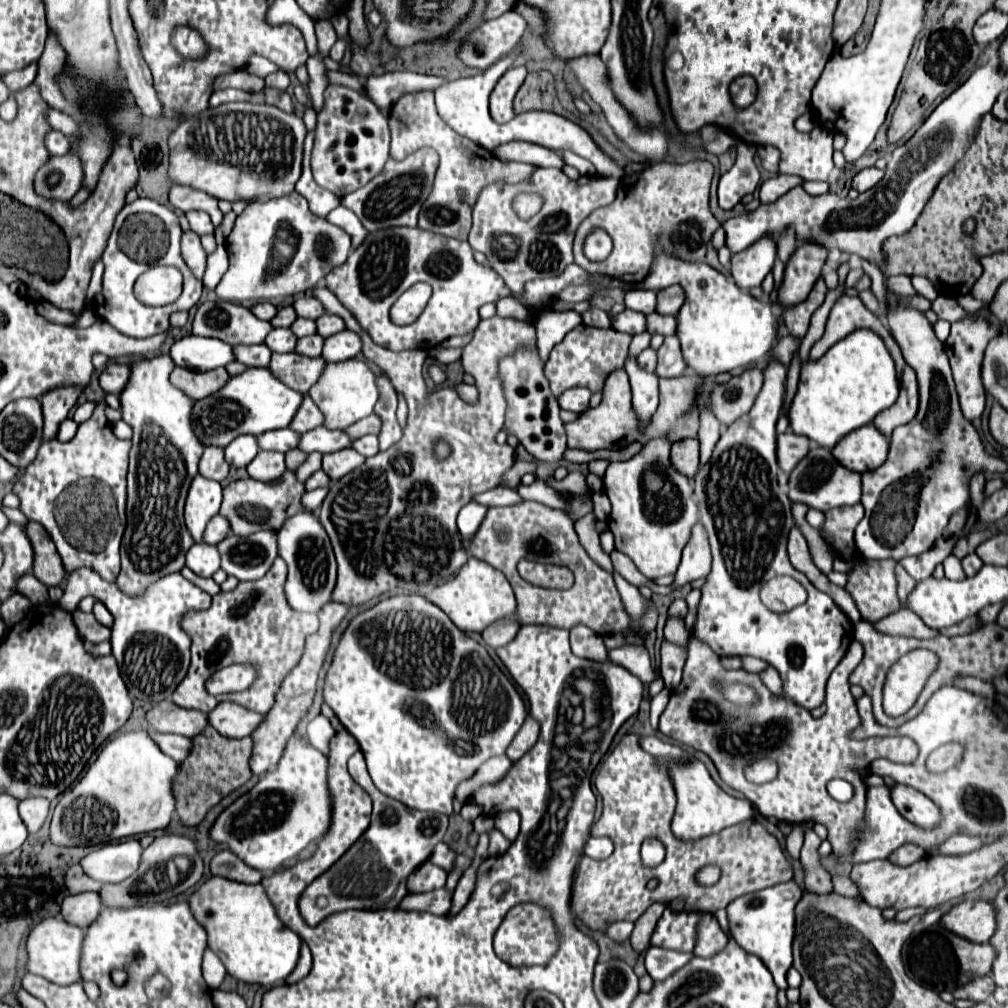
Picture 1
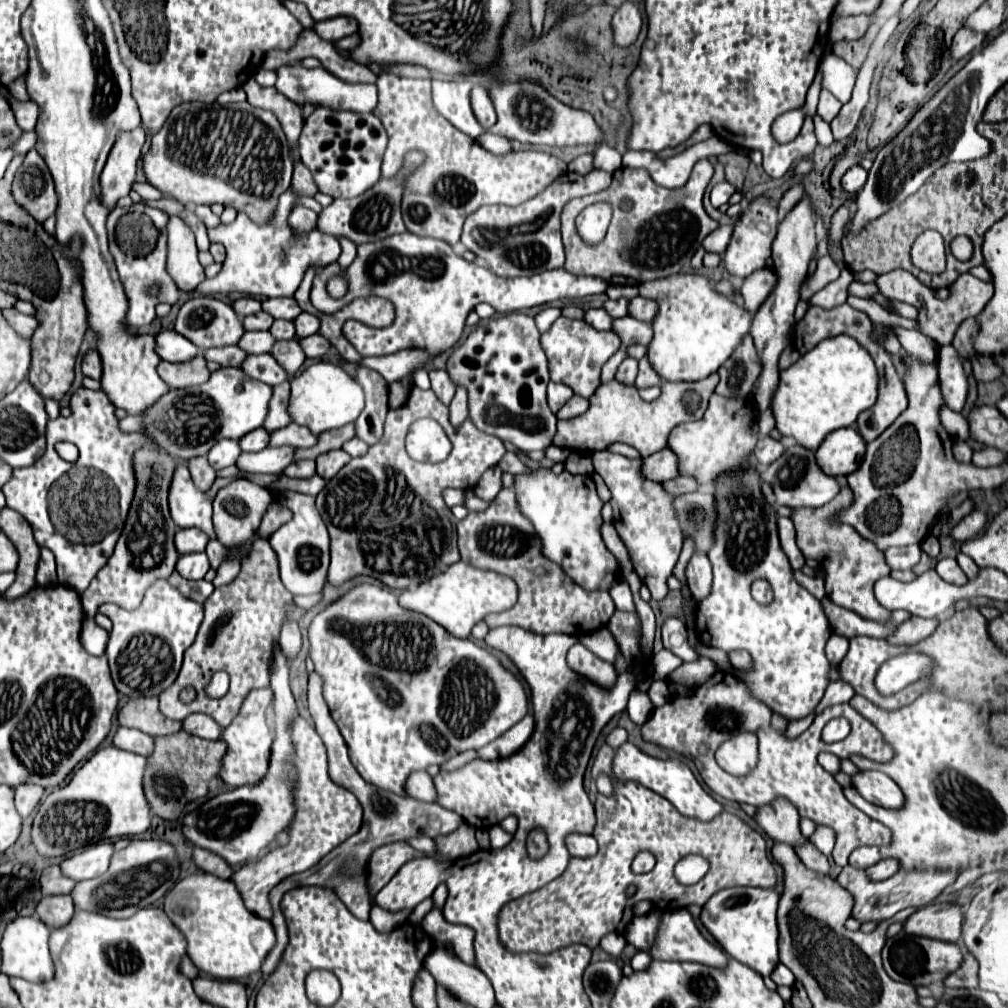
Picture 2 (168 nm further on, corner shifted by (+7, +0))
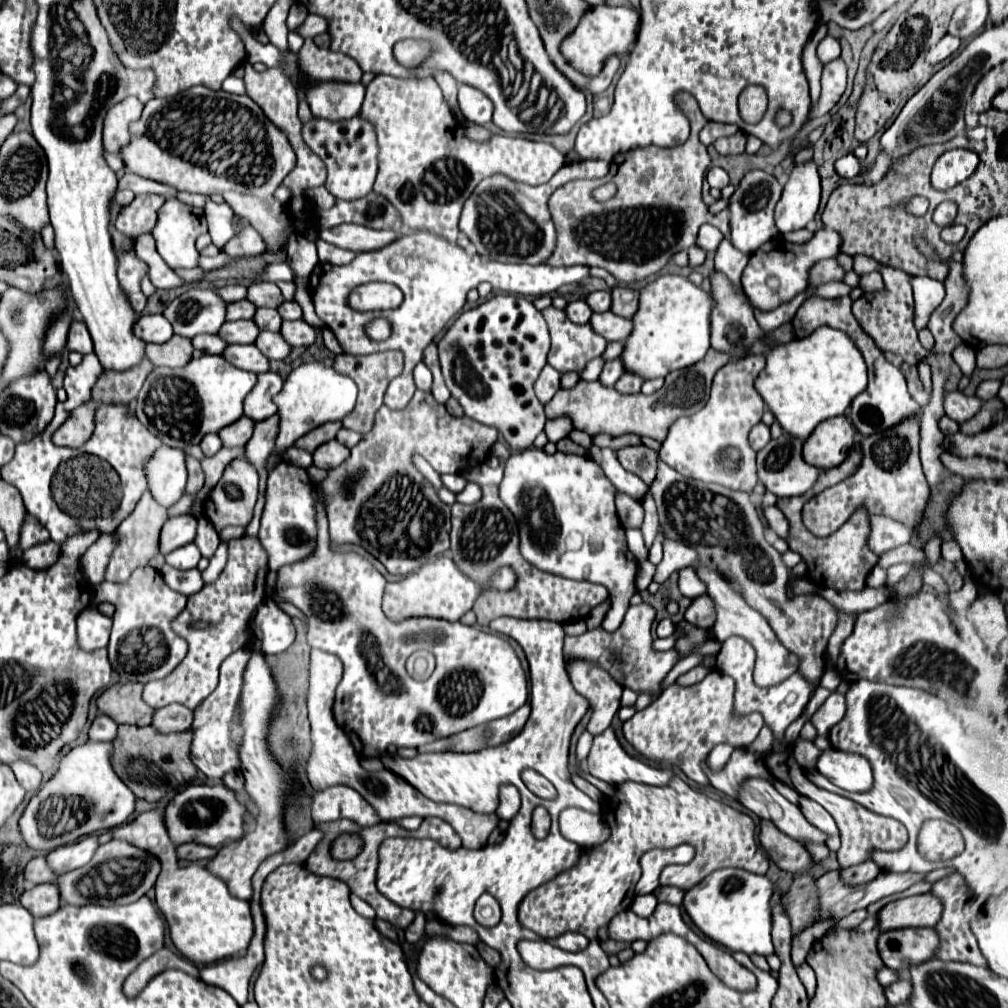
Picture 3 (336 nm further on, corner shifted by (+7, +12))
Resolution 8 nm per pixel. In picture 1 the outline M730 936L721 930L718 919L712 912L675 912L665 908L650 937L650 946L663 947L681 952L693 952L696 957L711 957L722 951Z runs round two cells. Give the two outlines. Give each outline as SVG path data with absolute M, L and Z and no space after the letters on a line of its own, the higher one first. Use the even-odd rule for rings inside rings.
M665 908L650 937L650 946L681 952L692 952L697 942L698 927L706 912L675 912Z
M706 912L698 927L697 942L692 952L696 957L711 957L724 949L729 938L730 936L721 930L714 914Z

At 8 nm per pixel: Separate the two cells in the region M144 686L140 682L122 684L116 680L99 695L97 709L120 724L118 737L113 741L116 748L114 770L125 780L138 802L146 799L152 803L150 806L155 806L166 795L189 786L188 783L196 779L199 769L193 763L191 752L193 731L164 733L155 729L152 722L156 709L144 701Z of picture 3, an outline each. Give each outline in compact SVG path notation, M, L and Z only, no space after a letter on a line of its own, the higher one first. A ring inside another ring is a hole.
M116 680L99 695L97 709L118 724L152 726L156 709L144 701L144 686L140 682L122 684Z
M120 724L118 737L113 741L116 748L113 756L114 770L134 792L138 802L146 799L152 803L150 806L155 806L166 795L179 792L196 779L199 769L193 763L192 743L191 730L164 733L151 725L138 727Z

